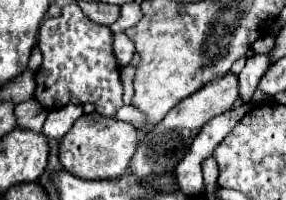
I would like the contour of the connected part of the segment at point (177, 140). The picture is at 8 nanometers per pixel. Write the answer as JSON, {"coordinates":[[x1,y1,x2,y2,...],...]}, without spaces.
{"coordinates":[[228,73,222,79,210,81,206,87,202,87,198,93,182,99,178,103,178,107,174,107,174,111,170,111,170,115,166,115,166,119,162,119,162,123,158,123,154,127,154,131,148,131,140,143,138,149,130,161,130,171,144,179,150,175,162,175,166,171,170,171,174,165,178,165,178,161,182,161,182,157,190,151,190,145,194,141,194,137,198,135,198,131,216,115,222,115,224,111,228,111,234,101,238,97,238,77]]}

